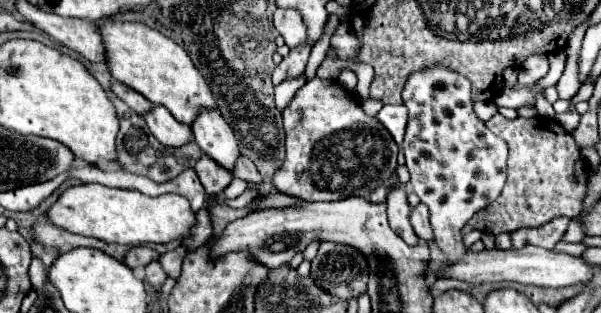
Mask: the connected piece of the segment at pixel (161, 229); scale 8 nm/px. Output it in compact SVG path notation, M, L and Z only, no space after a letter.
M80 184L80 186L72 186L68 188L58 202L50 208L48 218L52 224L74 232L74 234L82 234L82 236L94 236L98 240L104 242L114 242L114 244L130 244L130 246L138 246L138 244L168 244L172 240L182 240L188 238L192 234L192 226L196 224L196 214L190 208L190 202L184 196L176 196L176 194L166 194L166 196L144 196L136 190L120 190L120 188L106 188L100 184Z

